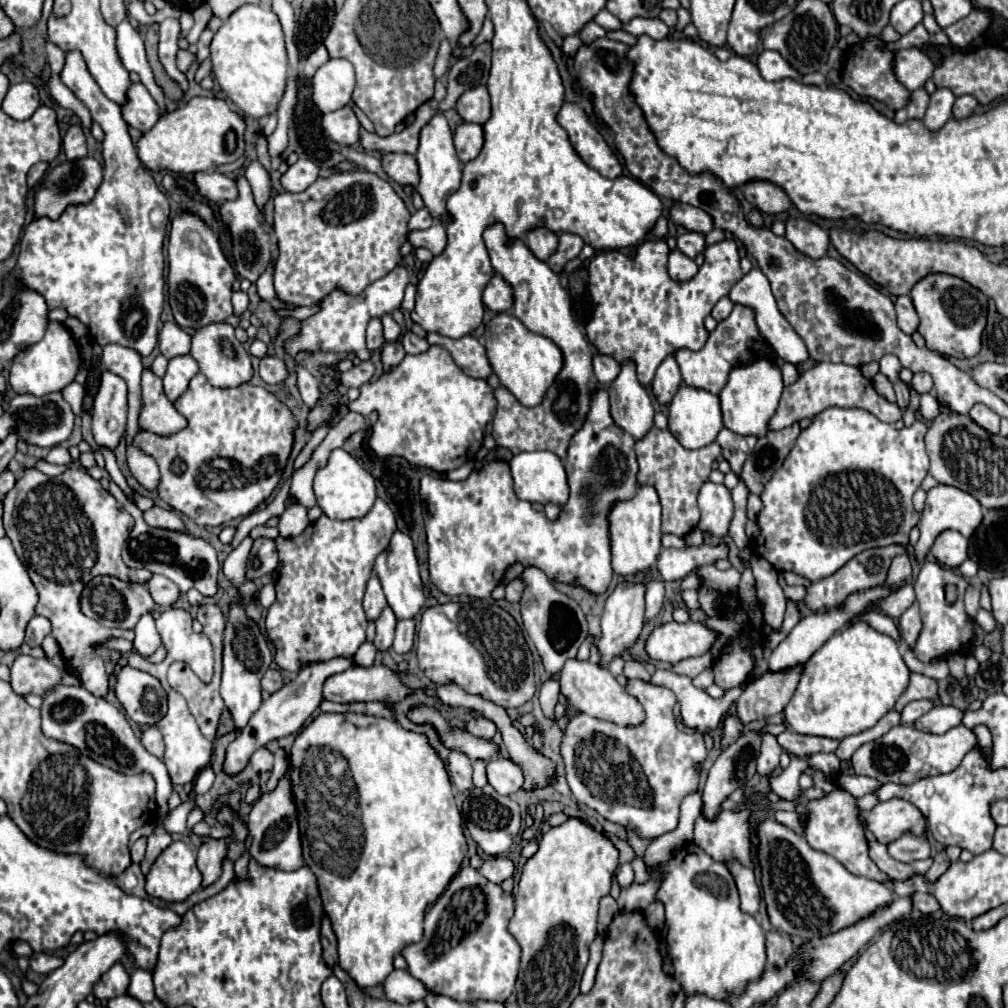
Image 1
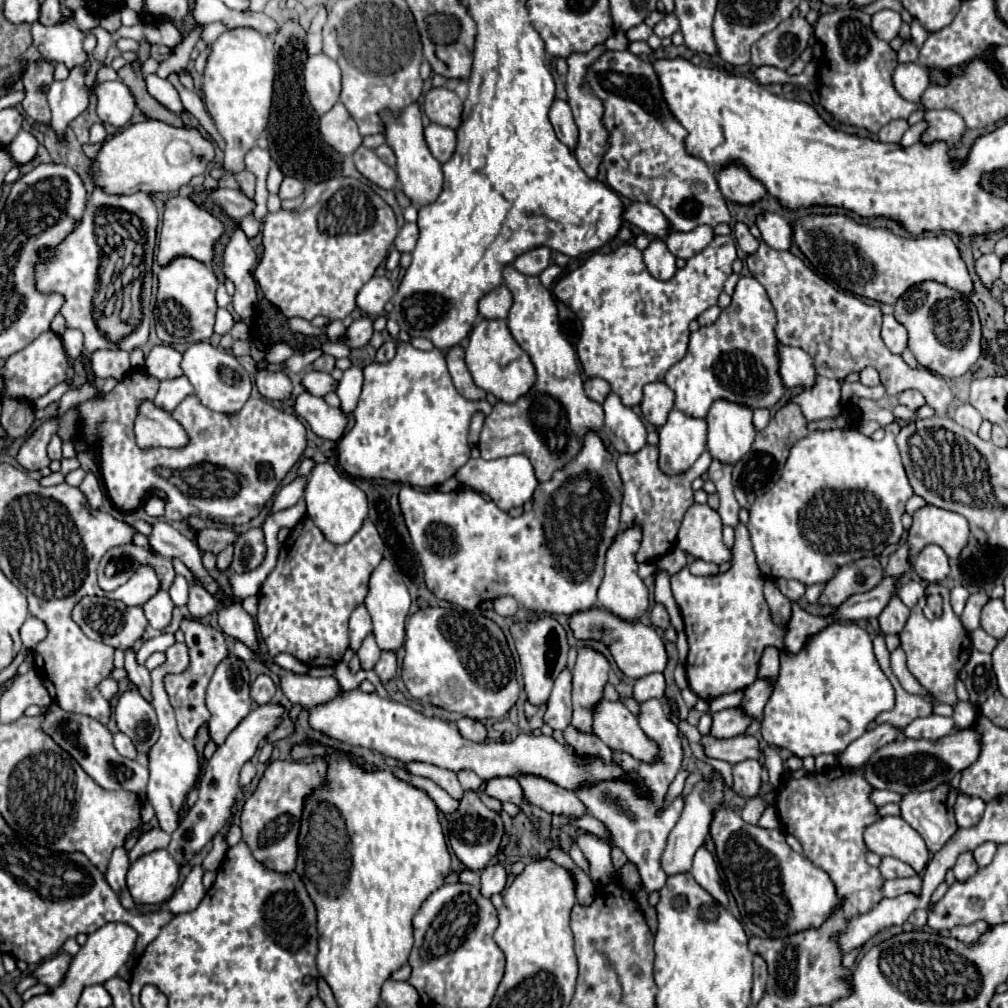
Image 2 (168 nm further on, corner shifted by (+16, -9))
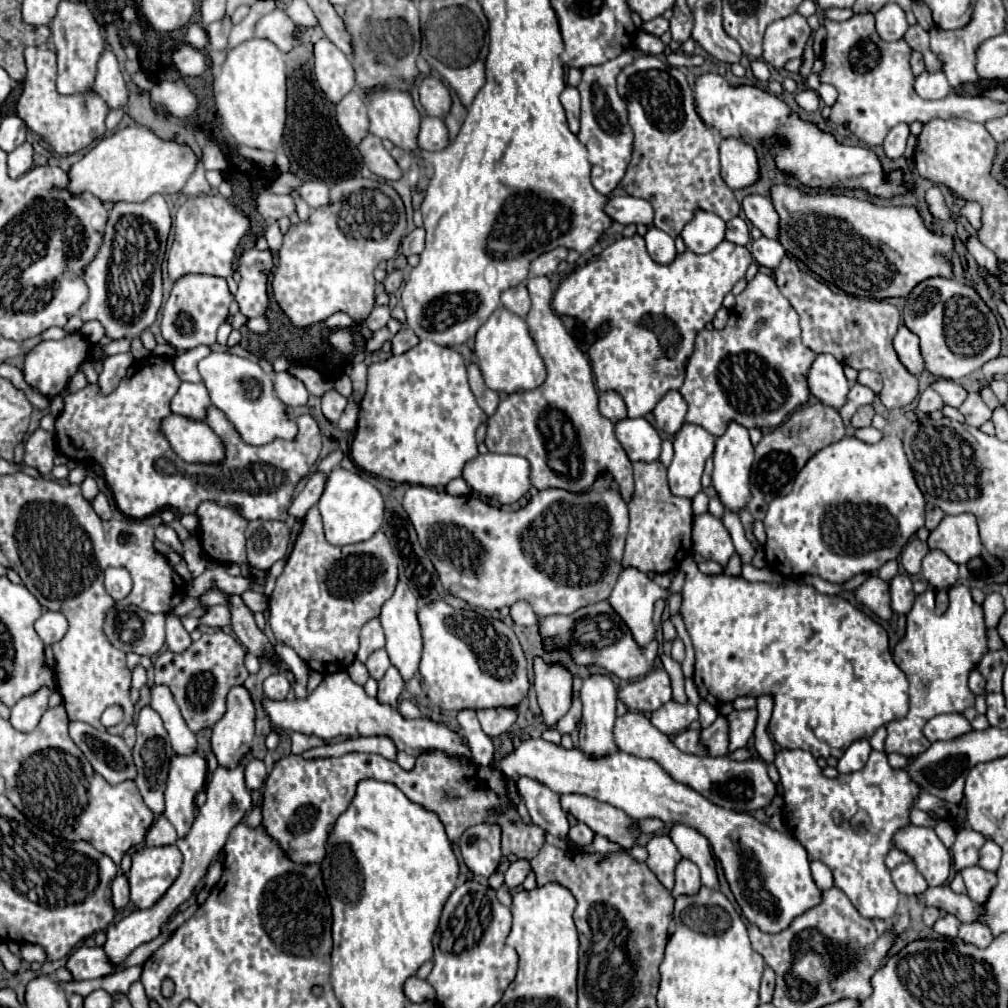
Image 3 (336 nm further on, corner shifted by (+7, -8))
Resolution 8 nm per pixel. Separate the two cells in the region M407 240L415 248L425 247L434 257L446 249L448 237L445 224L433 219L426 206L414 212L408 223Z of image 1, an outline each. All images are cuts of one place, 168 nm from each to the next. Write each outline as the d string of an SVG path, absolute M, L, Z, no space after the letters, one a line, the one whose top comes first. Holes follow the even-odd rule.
M426 206L419 208L416 212L414 212L409 219L408 230L409 232L415 230L424 230L430 228L434 223L434 219L431 214L428 212L428 208Z
M435 219L430 228L409 232L407 240L413 247L425 247L434 257L438 257L446 249L448 241L445 224Z

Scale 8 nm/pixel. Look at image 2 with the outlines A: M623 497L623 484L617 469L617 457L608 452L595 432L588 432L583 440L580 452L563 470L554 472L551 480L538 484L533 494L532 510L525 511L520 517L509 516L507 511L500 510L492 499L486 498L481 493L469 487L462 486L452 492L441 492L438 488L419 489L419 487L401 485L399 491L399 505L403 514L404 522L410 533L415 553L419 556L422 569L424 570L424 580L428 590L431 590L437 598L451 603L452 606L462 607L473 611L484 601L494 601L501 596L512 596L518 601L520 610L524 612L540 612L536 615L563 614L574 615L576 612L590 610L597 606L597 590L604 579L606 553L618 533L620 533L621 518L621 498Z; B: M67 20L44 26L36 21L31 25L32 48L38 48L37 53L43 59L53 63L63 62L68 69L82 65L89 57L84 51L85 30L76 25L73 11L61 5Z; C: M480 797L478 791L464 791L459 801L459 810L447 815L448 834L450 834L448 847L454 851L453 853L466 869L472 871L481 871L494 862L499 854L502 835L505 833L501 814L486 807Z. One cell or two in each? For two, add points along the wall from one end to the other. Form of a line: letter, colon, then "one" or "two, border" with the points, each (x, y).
A: one
B: one
C: one

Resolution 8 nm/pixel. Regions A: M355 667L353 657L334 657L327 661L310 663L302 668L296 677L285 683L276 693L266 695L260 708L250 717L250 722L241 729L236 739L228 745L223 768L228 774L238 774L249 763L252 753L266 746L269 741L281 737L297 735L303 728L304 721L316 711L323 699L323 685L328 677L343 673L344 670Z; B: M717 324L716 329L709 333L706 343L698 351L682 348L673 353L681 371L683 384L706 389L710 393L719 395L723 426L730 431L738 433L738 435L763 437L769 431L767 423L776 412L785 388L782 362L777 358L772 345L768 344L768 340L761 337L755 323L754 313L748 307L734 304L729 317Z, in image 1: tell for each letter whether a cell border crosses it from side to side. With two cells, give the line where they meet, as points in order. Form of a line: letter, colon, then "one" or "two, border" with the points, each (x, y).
A: one
B: two, border (760, 336), (750, 344), (752, 358), (745, 363), (738, 363), (729, 372), (719, 394)

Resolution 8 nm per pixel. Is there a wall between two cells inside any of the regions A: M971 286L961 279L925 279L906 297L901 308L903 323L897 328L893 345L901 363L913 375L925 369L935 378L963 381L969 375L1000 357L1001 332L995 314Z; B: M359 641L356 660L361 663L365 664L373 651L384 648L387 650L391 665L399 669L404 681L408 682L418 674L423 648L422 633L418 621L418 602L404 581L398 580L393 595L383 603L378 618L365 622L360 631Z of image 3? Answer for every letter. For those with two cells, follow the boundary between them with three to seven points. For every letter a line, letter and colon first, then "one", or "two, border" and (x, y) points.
A: two, border (903, 322), (919, 340), (919, 352), (924, 369)
B: two, border (378, 617), (385, 638), (384, 647)

